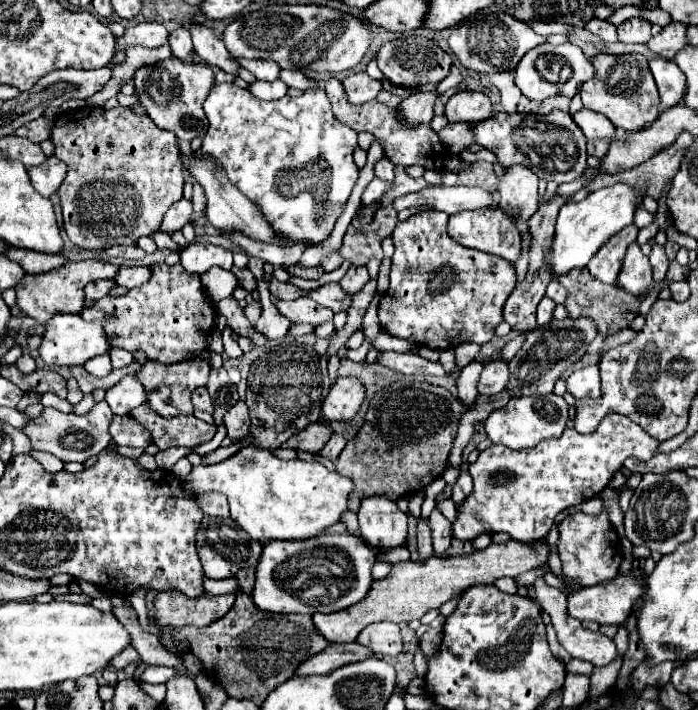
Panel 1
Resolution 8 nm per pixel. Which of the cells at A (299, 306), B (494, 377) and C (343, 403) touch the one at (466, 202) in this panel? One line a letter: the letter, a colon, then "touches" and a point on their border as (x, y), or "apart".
A: apart
B: apart
C: apart

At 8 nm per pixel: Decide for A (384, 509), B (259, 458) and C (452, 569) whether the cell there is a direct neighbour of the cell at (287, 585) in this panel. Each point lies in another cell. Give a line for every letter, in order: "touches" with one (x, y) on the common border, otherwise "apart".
A: touches (363, 541)
B: touches (293, 539)
C: touches (349, 606)

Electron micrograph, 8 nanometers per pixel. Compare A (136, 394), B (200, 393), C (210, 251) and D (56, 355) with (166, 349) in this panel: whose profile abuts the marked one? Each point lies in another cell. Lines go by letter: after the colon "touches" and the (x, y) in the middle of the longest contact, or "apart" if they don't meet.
A: apart
B: apart
C: touches (188, 270)
D: touches (91, 320)

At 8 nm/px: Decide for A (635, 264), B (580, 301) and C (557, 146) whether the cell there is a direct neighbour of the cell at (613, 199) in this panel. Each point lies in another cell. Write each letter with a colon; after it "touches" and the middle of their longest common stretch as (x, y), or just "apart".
A: apart
B: touches (570, 270)
C: apart

